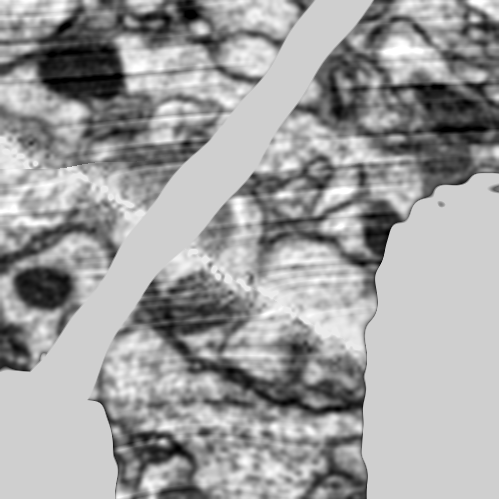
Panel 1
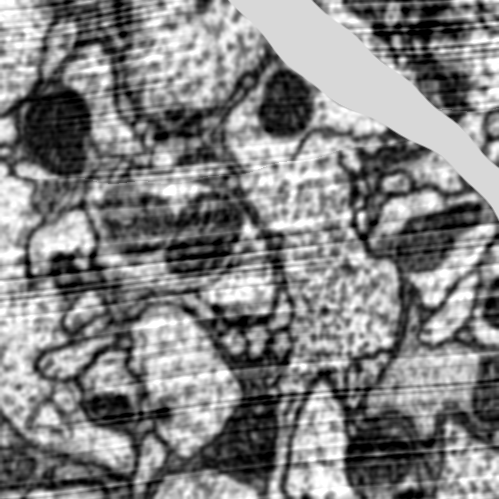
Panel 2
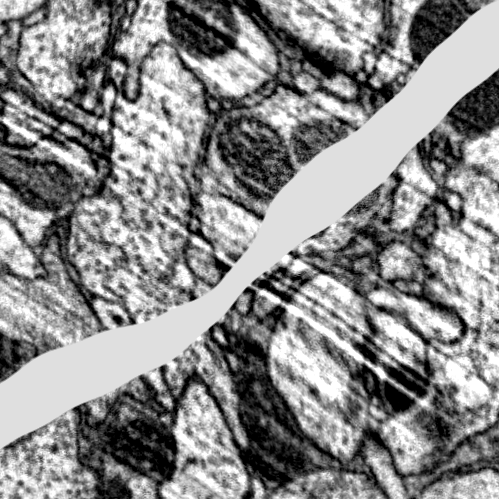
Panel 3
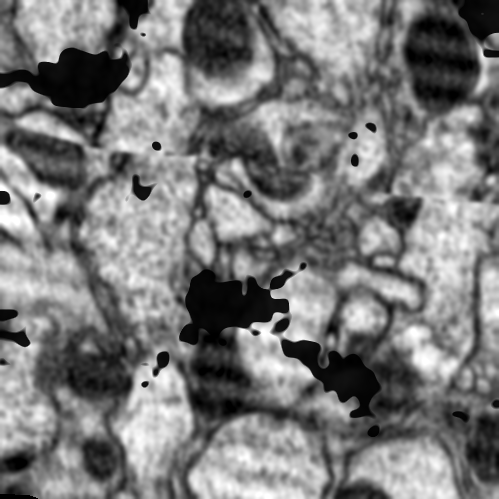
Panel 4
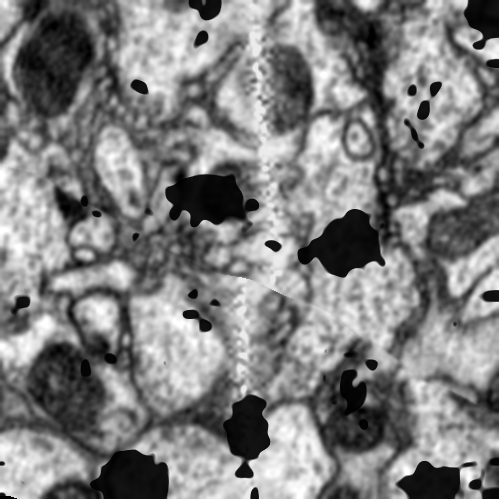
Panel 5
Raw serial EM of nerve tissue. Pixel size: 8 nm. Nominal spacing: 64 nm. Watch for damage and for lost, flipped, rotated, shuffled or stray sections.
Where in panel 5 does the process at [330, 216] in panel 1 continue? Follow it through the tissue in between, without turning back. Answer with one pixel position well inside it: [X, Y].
[98, 317]

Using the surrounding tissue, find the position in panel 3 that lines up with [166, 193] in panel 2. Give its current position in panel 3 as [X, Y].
[291, 114]

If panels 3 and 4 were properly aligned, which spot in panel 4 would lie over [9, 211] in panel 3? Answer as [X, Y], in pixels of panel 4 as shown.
[24, 189]

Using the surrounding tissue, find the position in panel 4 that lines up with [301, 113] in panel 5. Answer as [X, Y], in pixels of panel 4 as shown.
[191, 54]

